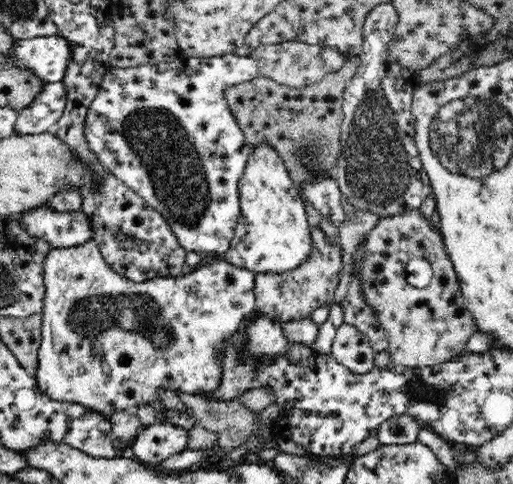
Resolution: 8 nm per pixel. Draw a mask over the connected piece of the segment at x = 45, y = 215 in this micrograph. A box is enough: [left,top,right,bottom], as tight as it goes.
[20,204,91,248]

